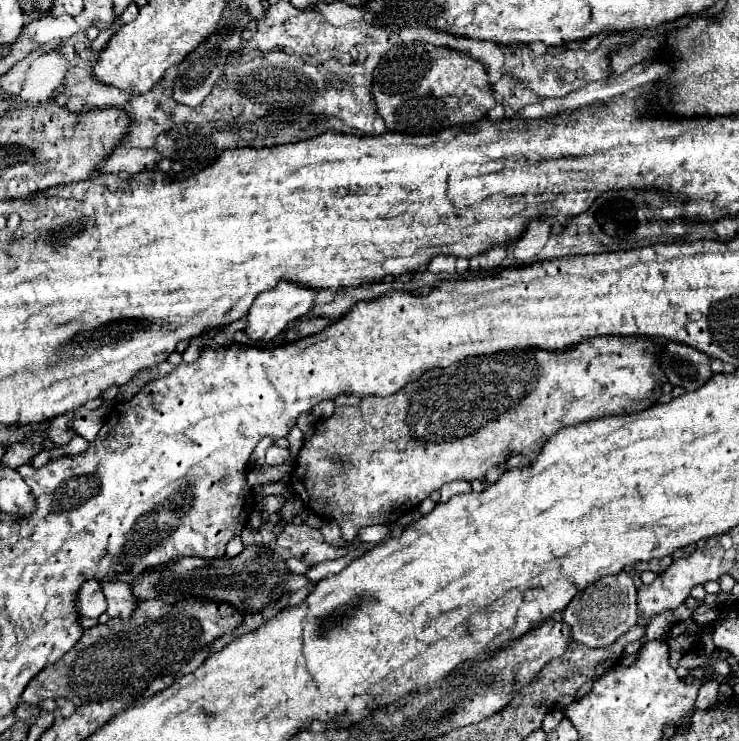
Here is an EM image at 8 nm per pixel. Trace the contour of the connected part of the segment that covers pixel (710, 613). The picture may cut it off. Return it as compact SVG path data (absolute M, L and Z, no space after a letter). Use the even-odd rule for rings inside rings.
M702 604L692 618L701 626L708 625L717 619L718 613L715 606Z

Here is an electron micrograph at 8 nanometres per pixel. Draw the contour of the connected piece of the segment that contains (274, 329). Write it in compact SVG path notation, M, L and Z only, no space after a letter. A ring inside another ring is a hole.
M286 280L278 282L278 286L264 290L260 296L256 296L256 300L254 300L254 304L246 316L244 334L250 340L264 340L264 342L274 340L278 334L282 334L290 326L290 322L298 320L300 316L304 316L314 306L314 298L316 298L316 290L298 286L298 284L292 284Z

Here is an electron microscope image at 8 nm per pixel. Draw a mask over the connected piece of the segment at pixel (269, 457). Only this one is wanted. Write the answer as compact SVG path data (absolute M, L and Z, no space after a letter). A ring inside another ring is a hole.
M272 444L266 450L266 464L270 464L270 466L282 466L282 464L294 466L294 456L290 454L288 448L278 448L276 444Z

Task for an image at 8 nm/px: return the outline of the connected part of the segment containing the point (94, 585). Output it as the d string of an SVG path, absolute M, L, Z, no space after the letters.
M84 582L78 594L78 612L86 618L98 618L100 614L106 612L106 600L104 592L100 588L100 582Z

